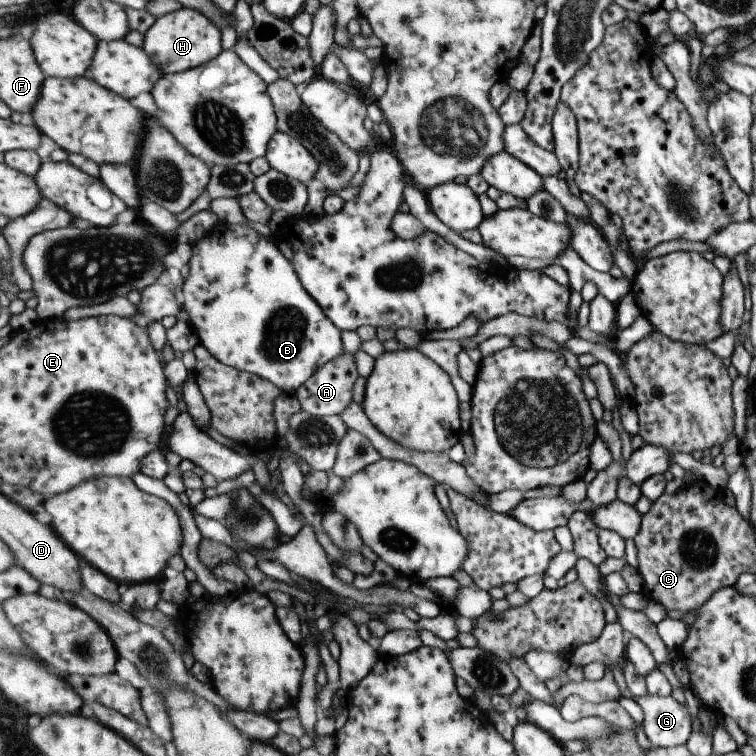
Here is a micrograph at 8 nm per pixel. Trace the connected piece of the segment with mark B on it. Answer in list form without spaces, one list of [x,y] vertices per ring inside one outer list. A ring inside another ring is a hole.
[[[220,221],[205,238],[202,238],[195,244],[193,248],[193,258],[191,258],[189,264],[189,274],[183,282],[180,291],[184,308],[191,318],[191,323],[194,325],[199,335],[200,342],[203,343],[203,346],[207,347],[207,350],[211,352],[216,359],[219,359],[221,362],[233,368],[262,376],[273,382],[277,388],[282,388],[285,393],[295,394],[315,372],[319,372],[321,368],[323,368],[324,364],[330,363],[331,360],[338,359],[339,356],[343,356],[343,354],[345,354],[345,346],[342,340],[343,330],[326,315],[326,312],[323,310],[322,305],[318,303],[318,300],[315,300],[314,296],[311,296],[311,293],[307,292],[307,289],[303,286],[294,268],[294,264],[283,254],[279,245],[280,236],[262,236],[257,230],[254,230],[249,223],[231,224],[228,221]]]

